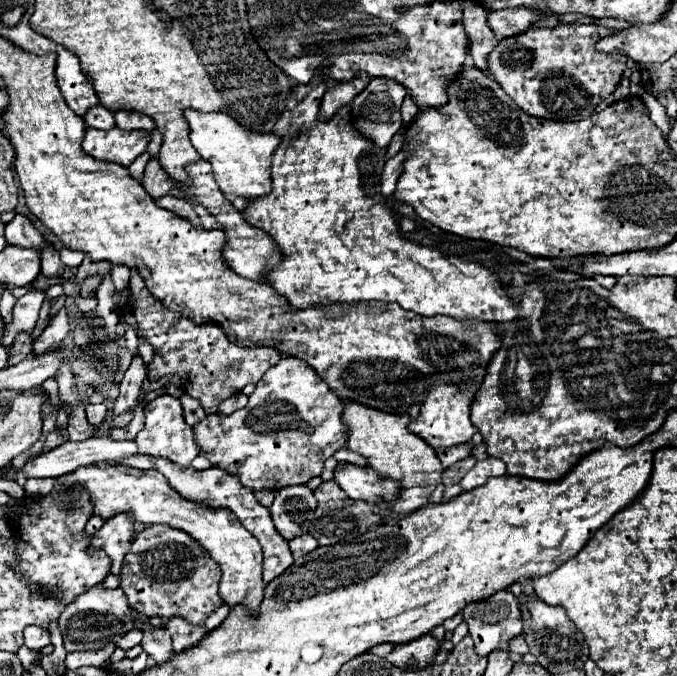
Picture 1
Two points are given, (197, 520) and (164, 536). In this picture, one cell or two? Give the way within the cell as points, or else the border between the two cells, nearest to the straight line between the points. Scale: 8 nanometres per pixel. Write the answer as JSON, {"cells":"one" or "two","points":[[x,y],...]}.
{"cells":"two","points":[[148,525],[164,524],[187,532],[200,544],[204,551],[208,552],[208,555],[211,555],[211,558],[219,564],[221,570]]}

